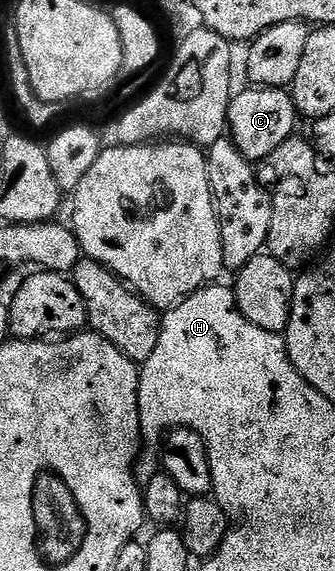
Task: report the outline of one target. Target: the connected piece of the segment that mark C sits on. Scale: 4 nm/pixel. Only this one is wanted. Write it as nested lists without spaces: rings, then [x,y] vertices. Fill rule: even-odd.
[[[255,86],[234,95],[227,113],[227,129],[235,146],[252,164],[262,163],[286,138],[296,133],[297,115],[290,93],[277,86]]]

